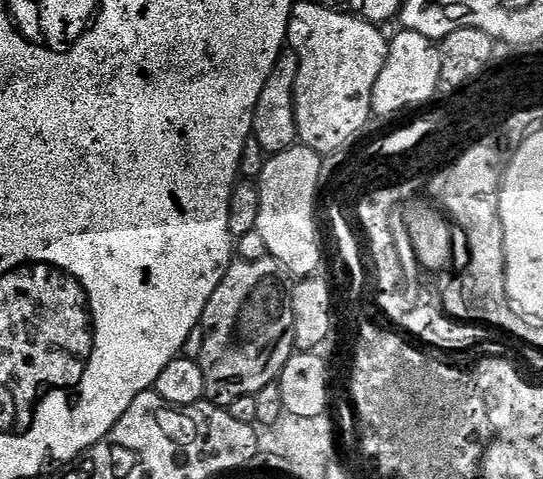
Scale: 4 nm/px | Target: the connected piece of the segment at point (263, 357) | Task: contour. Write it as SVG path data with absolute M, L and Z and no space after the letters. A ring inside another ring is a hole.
M269 256L251 262L231 261L224 280L216 292L212 292L212 300L208 300L204 308L200 325L204 332L204 348L196 361L204 372L205 401L228 408L244 396L254 396L264 387L275 385L284 364L288 364L296 352L290 271Z

